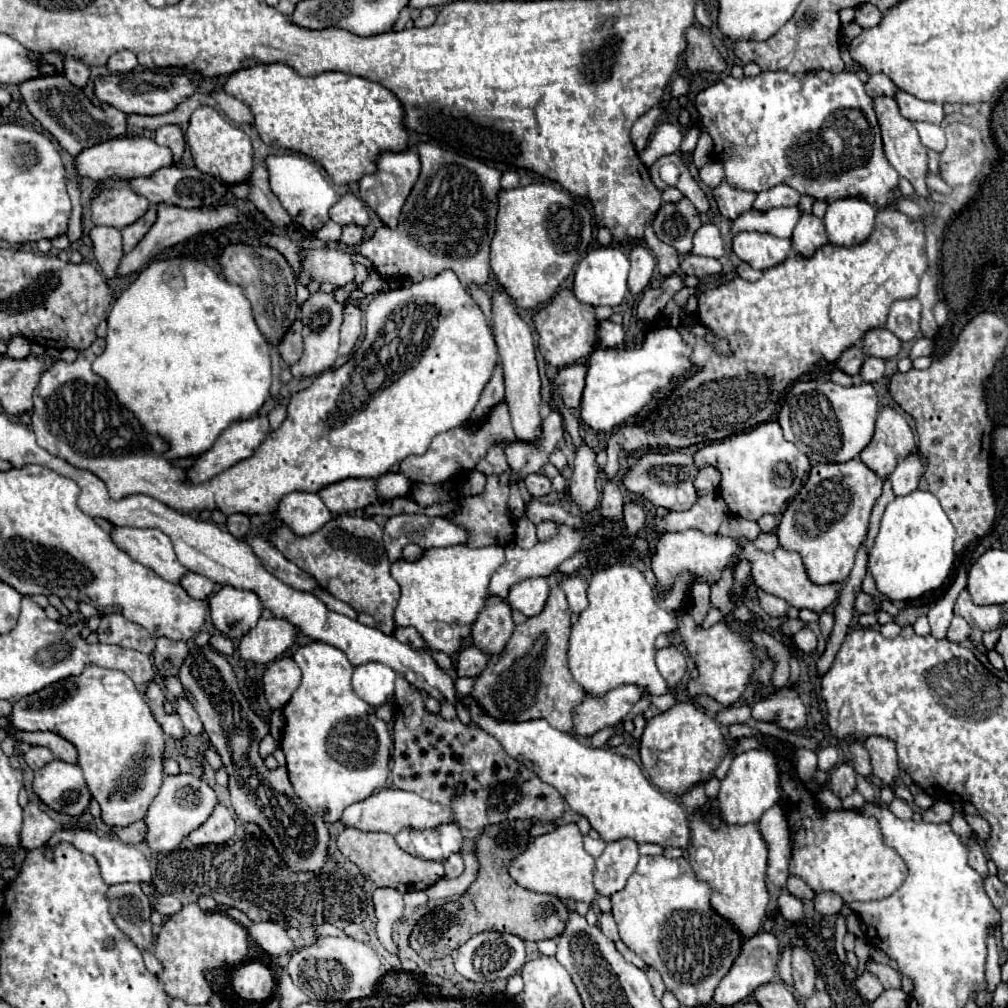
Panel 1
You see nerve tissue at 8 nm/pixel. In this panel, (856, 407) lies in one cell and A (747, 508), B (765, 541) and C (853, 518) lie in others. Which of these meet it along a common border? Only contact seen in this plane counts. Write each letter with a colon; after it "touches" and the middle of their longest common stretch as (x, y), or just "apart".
A: touches (793, 443)
B: apart
C: touches (835, 462)

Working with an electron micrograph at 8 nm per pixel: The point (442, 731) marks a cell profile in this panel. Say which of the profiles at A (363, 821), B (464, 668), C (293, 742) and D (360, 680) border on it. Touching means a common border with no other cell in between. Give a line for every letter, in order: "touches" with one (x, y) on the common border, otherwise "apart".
A: touches (425, 798)
B: apart
C: touches (391, 750)
D: touches (394, 688)

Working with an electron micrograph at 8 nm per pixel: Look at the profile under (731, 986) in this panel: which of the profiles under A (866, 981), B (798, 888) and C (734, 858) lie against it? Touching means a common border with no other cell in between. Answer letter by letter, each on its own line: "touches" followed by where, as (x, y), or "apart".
A: apart
B: apart
C: touches (753, 935)

